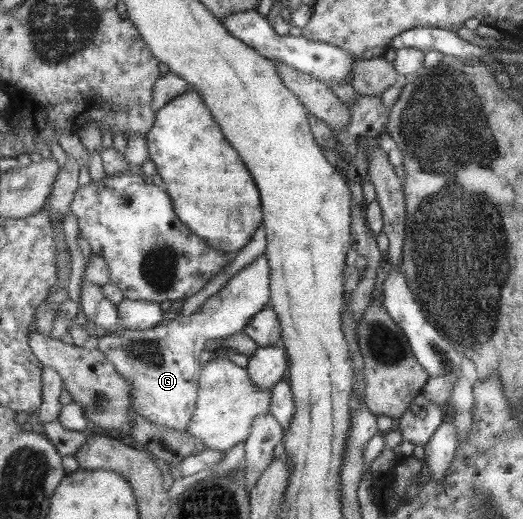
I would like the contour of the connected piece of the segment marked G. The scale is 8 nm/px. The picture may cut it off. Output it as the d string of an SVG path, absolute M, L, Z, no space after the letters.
M266 254L256 258L228 280L215 296L208 298L190 316L172 315L150 330L122 329L116 332L97 330L97 348L132 383L132 406L136 414L153 423L187 431L199 400L200 377L203 371L202 352L210 340L228 338L245 332L252 318L271 302L270 261Z

